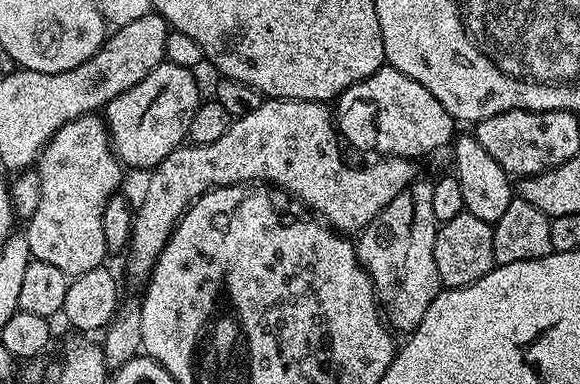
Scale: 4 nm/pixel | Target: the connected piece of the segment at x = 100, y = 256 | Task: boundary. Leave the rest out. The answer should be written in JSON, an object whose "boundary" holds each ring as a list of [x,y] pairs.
{"boundary":[[[95,114],[65,124],[47,142],[39,156],[41,201],[37,212],[26,219],[25,233],[34,261],[53,264],[69,276],[84,274],[108,261],[101,216],[105,206],[120,189],[124,167],[111,145],[107,123]]]}

